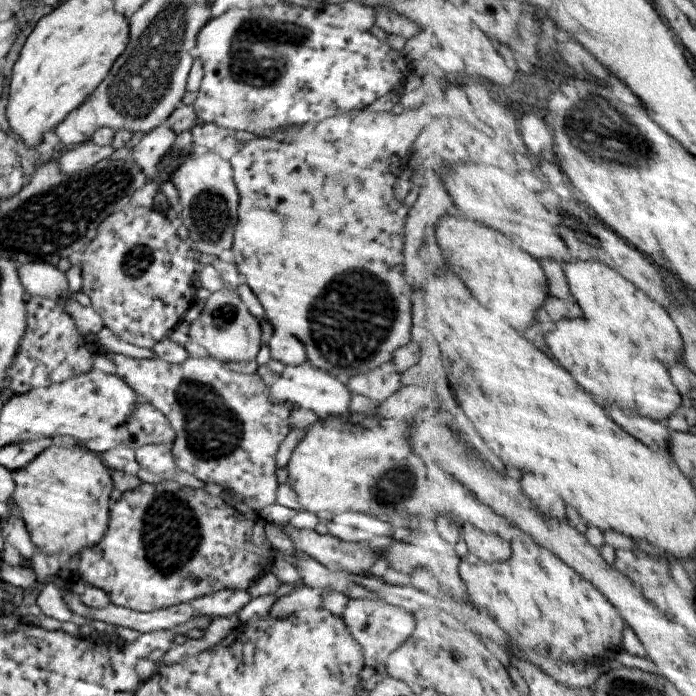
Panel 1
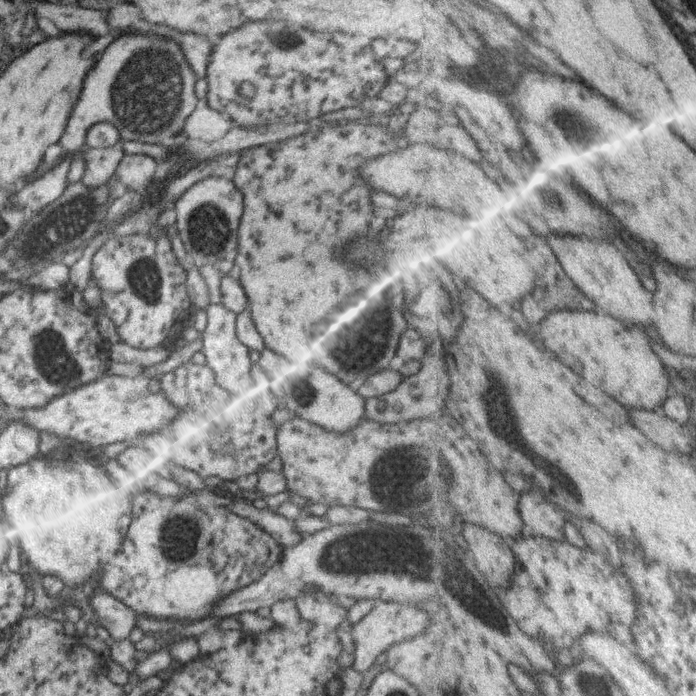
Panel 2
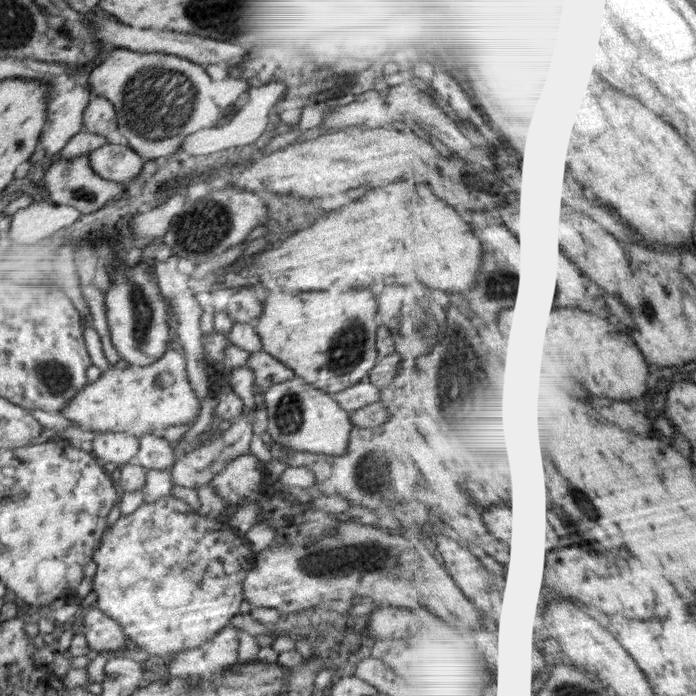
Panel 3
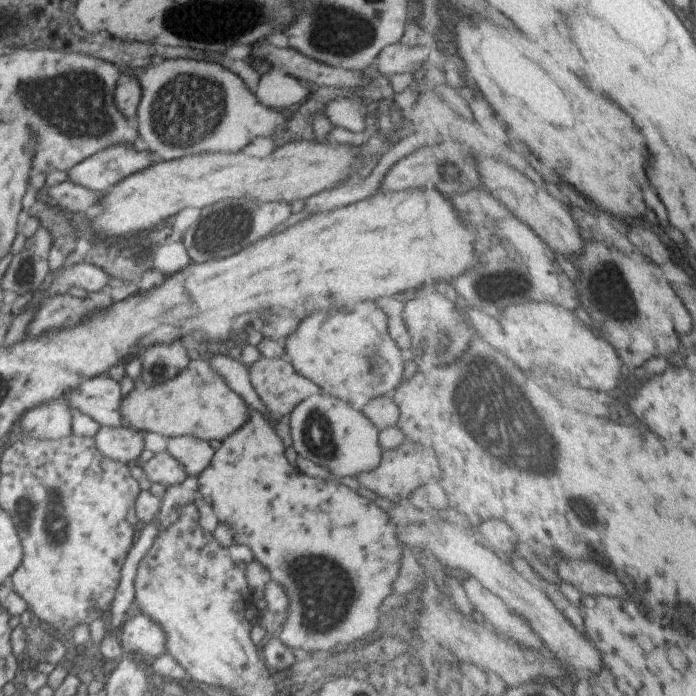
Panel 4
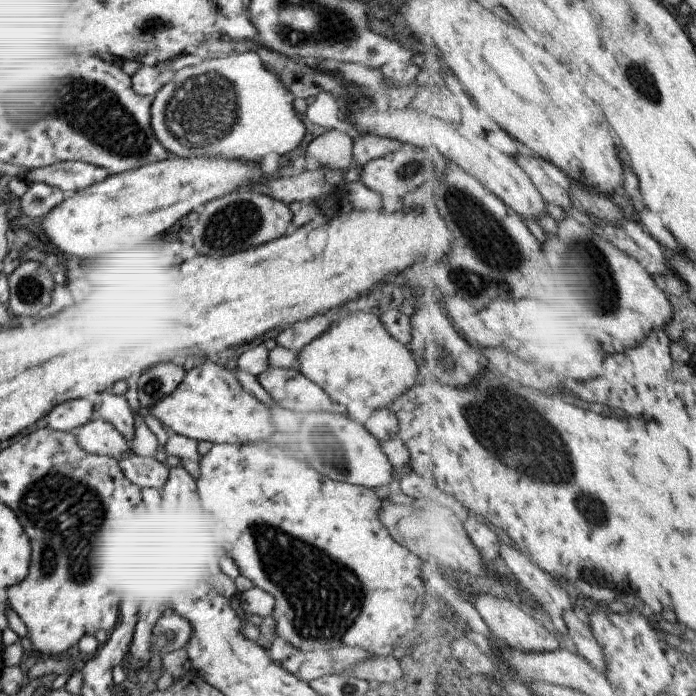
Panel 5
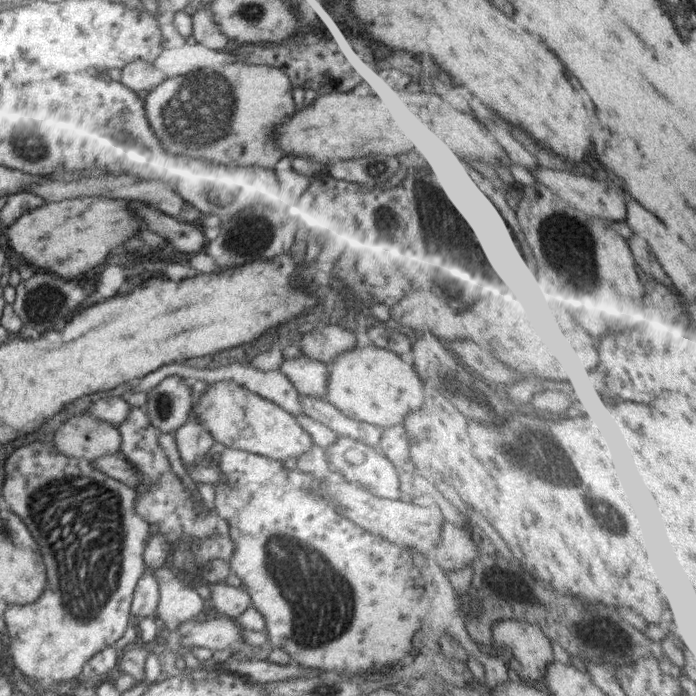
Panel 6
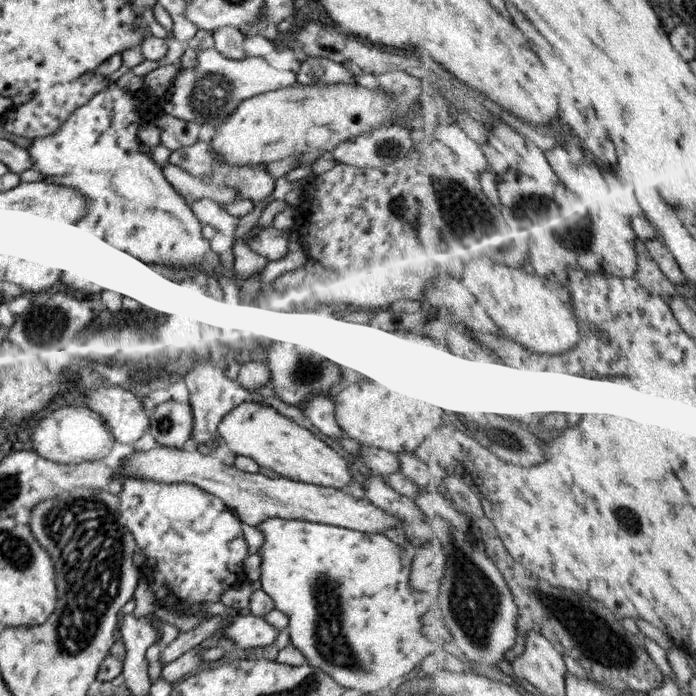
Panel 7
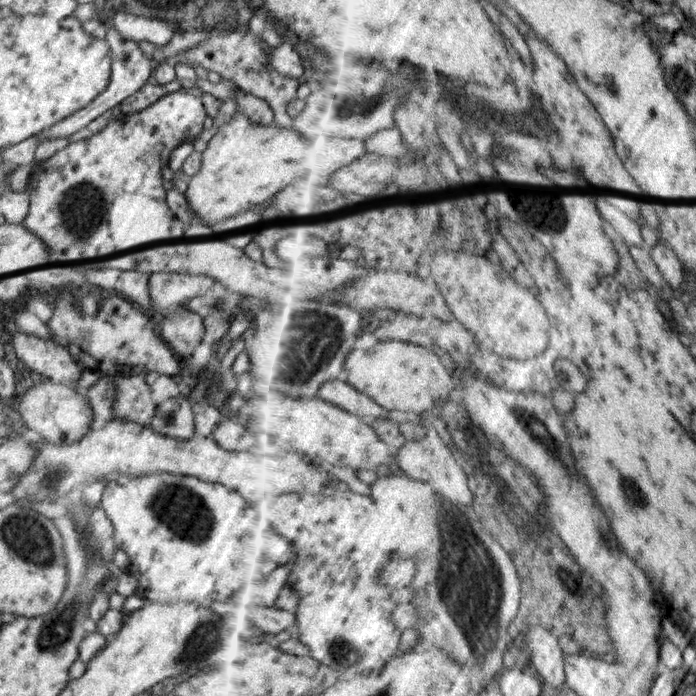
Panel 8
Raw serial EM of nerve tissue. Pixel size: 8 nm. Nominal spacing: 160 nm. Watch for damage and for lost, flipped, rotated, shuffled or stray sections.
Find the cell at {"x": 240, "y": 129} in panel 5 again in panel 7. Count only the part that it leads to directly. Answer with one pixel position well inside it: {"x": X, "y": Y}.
{"x": 207, "y": 94}

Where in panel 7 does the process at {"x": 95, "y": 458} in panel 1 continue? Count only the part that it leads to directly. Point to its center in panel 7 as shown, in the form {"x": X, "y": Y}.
{"x": 47, "y": 666}

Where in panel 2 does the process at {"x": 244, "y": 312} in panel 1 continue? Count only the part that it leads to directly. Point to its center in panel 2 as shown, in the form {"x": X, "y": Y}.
{"x": 227, "y": 358}

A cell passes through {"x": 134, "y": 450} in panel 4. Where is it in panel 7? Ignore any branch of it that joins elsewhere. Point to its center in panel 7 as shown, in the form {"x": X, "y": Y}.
{"x": 72, "y": 435}

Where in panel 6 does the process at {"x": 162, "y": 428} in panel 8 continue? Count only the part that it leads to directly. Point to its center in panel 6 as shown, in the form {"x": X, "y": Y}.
{"x": 169, "y": 403}

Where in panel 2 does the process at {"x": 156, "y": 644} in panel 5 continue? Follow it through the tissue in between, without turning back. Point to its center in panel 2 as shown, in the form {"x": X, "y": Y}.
{"x": 118, "y": 621}

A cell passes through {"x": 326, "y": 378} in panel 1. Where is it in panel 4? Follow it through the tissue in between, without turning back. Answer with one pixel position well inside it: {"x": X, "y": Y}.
{"x": 325, "y": 430}

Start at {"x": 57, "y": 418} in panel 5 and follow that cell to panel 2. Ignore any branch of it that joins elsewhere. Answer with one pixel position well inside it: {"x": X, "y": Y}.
{"x": 19, "y": 443}

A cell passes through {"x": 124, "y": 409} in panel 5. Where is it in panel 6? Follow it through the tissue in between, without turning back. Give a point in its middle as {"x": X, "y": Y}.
{"x": 159, "y": 497}

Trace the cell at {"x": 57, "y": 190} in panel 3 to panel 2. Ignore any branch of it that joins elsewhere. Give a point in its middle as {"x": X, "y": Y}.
{"x": 99, "y": 163}

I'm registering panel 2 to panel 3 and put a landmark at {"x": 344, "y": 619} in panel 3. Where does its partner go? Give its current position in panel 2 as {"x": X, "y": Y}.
{"x": 361, "y": 616}

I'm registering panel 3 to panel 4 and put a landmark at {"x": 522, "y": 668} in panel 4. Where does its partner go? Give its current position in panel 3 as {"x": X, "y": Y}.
{"x": 538, "y": 670}

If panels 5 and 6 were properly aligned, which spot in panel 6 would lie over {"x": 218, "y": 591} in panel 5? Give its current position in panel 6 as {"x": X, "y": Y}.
{"x": 218, "y": 599}

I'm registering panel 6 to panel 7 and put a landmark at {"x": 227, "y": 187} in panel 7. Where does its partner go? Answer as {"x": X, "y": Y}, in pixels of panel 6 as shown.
{"x": 237, "y": 200}

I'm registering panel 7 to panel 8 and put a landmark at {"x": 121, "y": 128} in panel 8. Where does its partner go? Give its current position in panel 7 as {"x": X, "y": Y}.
{"x": 118, "y": 93}

